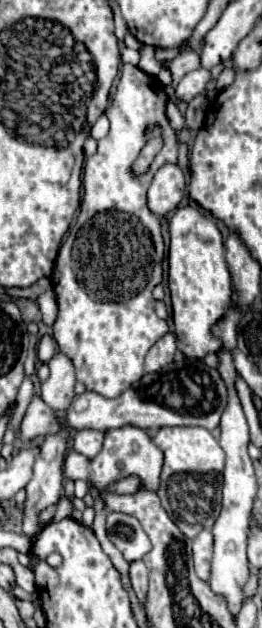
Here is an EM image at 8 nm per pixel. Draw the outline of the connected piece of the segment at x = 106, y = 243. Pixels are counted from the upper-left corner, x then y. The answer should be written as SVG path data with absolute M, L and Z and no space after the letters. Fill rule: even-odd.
M124 65L122 75L116 85L116 93L106 109L110 119L110 133L98 141L98 151L84 163L84 199L80 205L80 215L76 225L70 227L66 241L62 241L54 271L52 287L58 301L58 319L54 323L54 339L60 345L60 351L72 361L76 369L76 379L86 385L88 391L96 391L102 397L118 397L132 383L144 377L144 357L148 349L168 333L166 321L158 319L154 313L152 289L162 281L162 261L164 261L164 239L160 231L158 217L148 209L146 191L152 183L156 169L164 163L176 163L178 157L178 137L170 127L166 117L168 95L160 89L156 77L144 73L140 67ZM146 125L162 125L164 147L154 157L150 169L142 175L132 173L132 165L140 155L140 149L146 143Z

